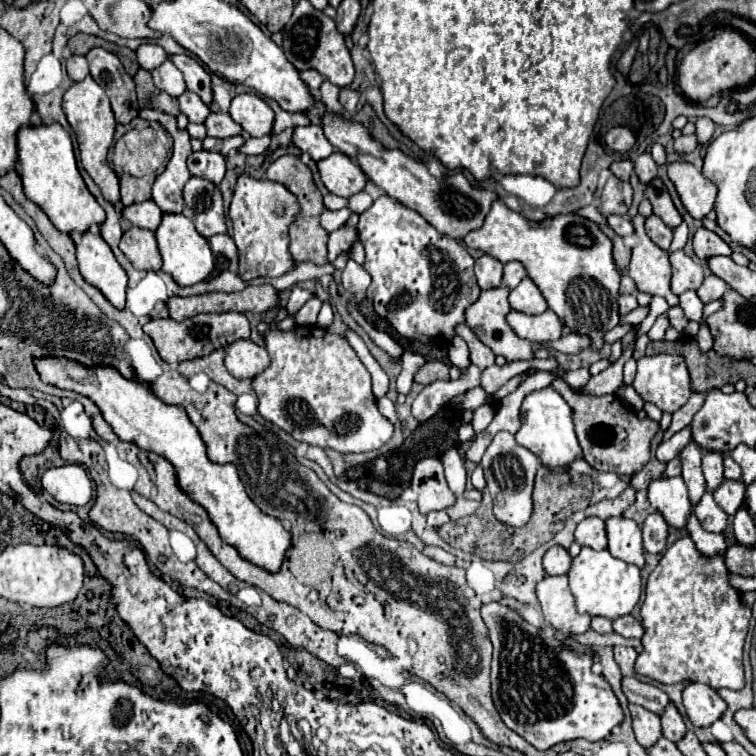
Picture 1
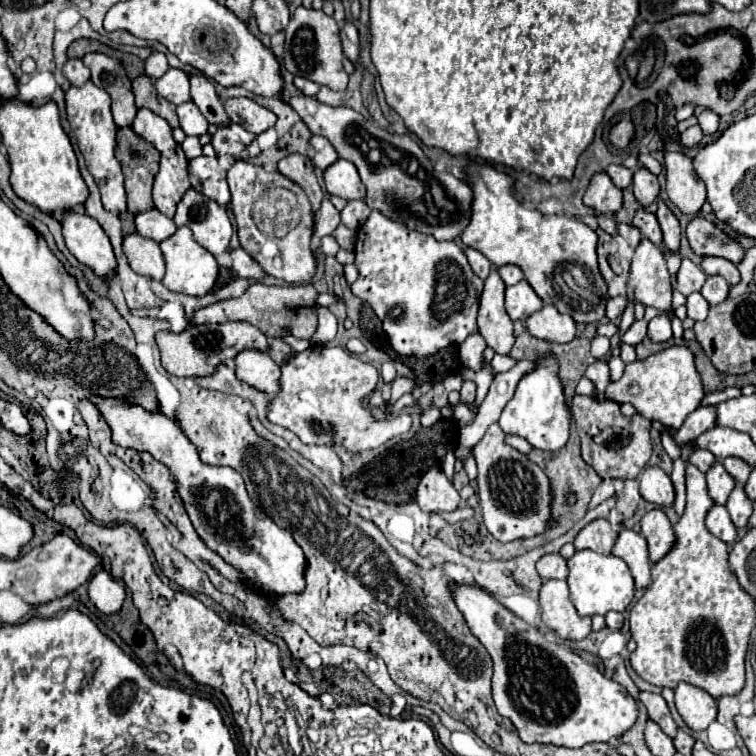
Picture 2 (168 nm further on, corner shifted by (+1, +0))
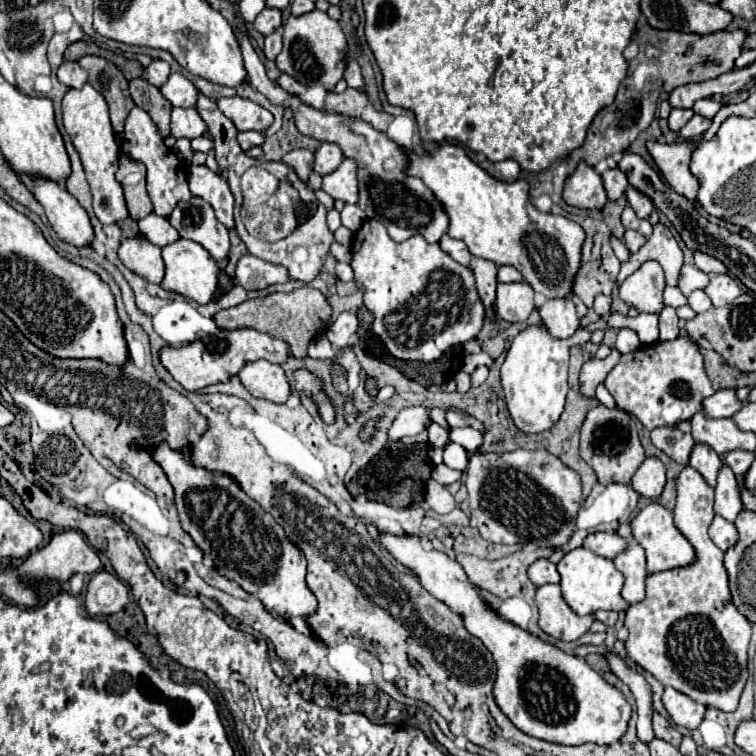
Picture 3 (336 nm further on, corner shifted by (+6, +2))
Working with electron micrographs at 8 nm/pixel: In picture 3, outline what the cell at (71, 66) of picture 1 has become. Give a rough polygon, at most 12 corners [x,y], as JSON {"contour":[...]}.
{"contour":[[62,62],[58,80],[68,88],[82,88],[88,72],[78,62]]}

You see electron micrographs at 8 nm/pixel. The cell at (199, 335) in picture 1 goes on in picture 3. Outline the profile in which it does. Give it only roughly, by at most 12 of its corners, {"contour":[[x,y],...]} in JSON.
{"contour":[[254,328],[218,330],[160,362],[186,390],[226,382],[250,360],[290,350]]}

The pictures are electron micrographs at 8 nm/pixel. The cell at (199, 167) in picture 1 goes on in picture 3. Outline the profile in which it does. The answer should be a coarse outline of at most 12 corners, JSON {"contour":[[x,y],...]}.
{"contour":[[206,164],[190,166],[192,196],[212,204],[216,218],[234,226],[234,196]]}

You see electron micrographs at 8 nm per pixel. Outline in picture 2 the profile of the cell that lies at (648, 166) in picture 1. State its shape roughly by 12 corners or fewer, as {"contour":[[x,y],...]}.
{"contour":[[637,168],[633,194],[641,206],[649,206],[659,196],[657,178]]}

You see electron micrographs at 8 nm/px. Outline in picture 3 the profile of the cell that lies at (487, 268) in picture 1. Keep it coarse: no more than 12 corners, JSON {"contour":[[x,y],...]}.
{"contour":[[442,236],[440,244],[456,262],[470,266],[472,254],[462,240]]}

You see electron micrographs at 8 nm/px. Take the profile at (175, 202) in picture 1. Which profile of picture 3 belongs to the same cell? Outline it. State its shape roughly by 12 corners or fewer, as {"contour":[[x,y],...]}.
{"contour":[[134,106],[124,152],[146,164],[154,214],[192,194],[186,168],[146,110]]}

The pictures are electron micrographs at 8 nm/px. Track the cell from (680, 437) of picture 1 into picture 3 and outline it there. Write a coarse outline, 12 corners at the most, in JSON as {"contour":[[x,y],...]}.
{"contour":[[718,390],[702,400],[702,414],[726,418],[740,408],[734,390]]}

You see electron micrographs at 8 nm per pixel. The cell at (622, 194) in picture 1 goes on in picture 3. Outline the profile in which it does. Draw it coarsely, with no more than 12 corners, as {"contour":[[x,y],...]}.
{"contour":[[580,162],[564,200],[600,210],[608,202],[600,174]]}

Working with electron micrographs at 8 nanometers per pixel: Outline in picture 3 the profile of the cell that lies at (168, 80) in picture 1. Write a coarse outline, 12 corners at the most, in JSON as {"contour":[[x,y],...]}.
{"contour":[[172,72],[160,92],[172,106],[194,106],[196,86]]}

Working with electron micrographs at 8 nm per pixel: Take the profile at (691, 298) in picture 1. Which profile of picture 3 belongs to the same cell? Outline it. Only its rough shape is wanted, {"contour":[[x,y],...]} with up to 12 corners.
{"contour":[[694,290],[688,296],[688,306],[696,314],[712,306],[704,290]]}

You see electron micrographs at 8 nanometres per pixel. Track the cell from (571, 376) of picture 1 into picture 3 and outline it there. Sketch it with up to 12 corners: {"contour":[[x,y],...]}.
{"contour":[[620,352],[592,358],[582,366],[580,392],[596,398],[596,388],[620,362]]}

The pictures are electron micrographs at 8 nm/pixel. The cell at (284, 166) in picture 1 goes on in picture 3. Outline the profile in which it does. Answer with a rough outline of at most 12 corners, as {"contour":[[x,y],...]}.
{"contour":[[292,150],[282,158],[302,182],[308,182],[314,152]]}

